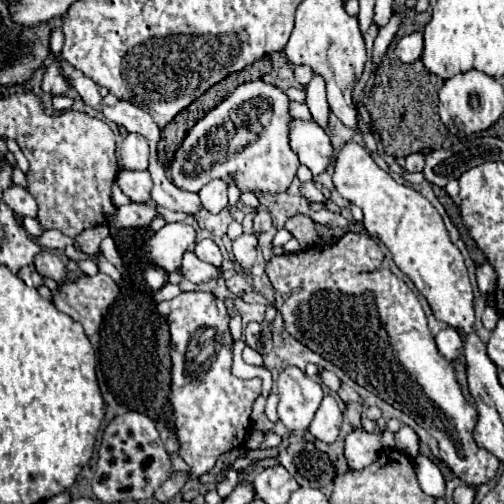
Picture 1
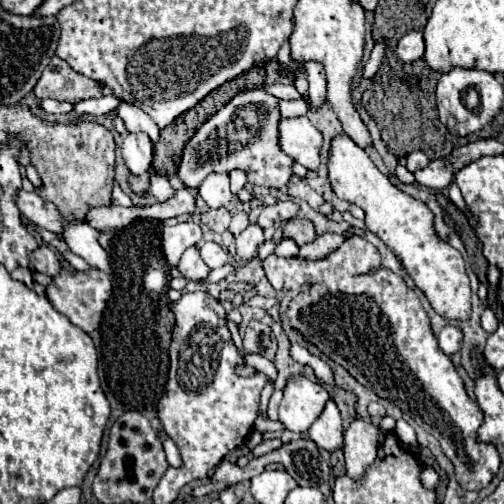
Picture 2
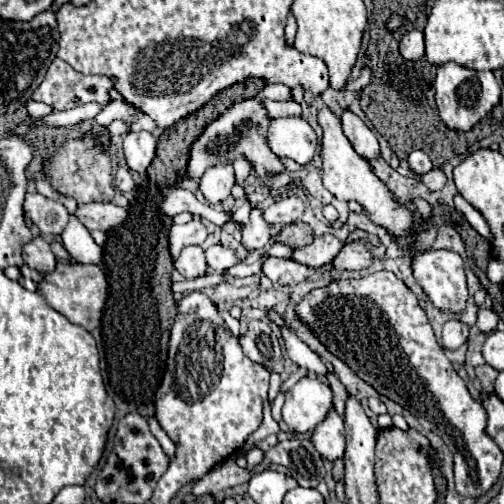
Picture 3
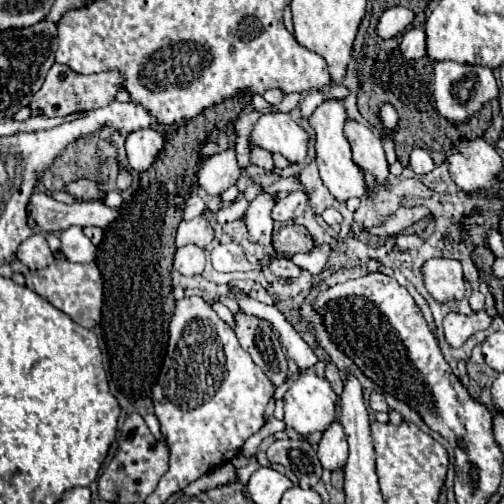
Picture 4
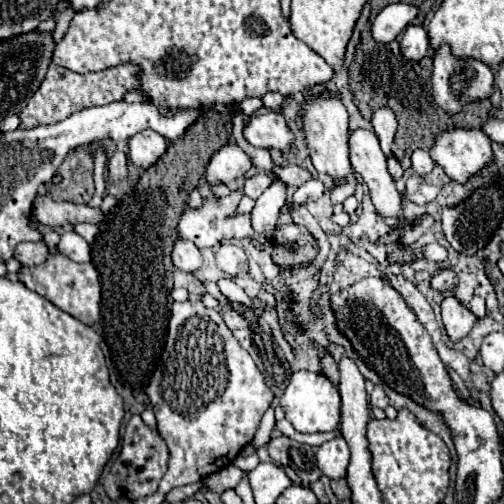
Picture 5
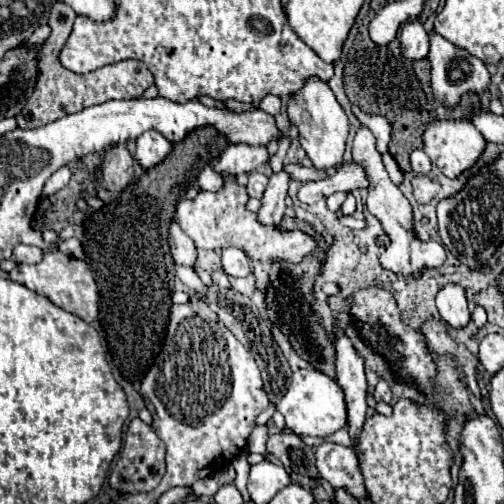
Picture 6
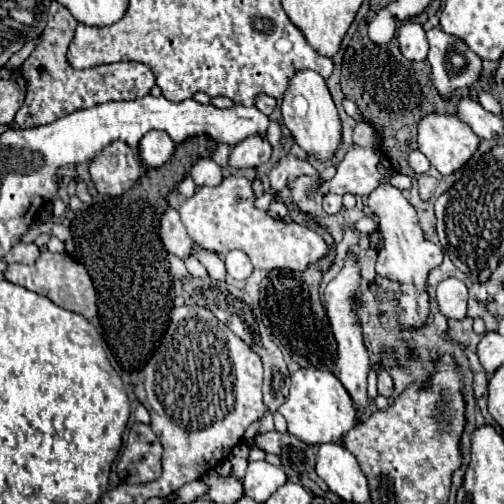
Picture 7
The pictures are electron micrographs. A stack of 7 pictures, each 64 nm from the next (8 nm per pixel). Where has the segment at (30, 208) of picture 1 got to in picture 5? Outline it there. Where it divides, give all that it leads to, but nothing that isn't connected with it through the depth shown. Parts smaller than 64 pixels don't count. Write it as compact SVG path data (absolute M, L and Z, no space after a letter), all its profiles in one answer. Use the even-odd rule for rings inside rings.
M38 196L34 200L32 214L42 222L50 226L66 226L66 224L78 224L78 222L92 222L98 224L104 220L104 214L90 206L76 206L70 202L54 202L50 196Z

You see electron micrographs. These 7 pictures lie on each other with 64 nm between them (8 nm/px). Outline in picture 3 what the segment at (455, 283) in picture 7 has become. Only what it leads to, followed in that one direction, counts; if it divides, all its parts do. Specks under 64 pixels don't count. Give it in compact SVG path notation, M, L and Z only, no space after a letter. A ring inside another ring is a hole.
M480 308L478 310L478 318L476 318L476 328L480 332L492 332L498 324L498 316L492 312L492 310L484 310ZM448 320L444 324L442 344L448 350L458 350L468 340L468 334L470 334L470 326L468 324L464 324L462 320Z

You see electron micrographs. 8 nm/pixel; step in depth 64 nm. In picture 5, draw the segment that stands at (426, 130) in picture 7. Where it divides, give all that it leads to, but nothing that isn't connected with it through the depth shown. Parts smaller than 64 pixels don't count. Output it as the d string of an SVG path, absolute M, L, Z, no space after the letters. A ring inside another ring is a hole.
M452 126L436 136L430 156L450 180L466 182L492 160L492 150L480 128Z

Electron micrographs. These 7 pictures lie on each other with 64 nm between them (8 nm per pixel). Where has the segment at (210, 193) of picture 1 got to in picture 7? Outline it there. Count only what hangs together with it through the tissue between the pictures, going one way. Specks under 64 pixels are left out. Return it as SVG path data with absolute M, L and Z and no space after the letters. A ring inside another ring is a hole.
M248 136L244 142L236 144L230 154L230 166L234 168L258 168L272 156L272 146L266 136Z

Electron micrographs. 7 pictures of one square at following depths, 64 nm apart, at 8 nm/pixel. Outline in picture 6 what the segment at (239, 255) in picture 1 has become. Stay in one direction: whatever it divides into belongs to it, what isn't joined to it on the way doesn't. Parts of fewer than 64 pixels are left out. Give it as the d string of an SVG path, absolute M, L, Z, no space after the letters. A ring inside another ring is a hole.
M280 170L280 172L270 176L268 188L262 196L262 208L258 210L258 220L262 224L270 224L270 226L280 224L284 210L286 210L284 198L286 198L288 182L290 182L290 174L286 170Z

